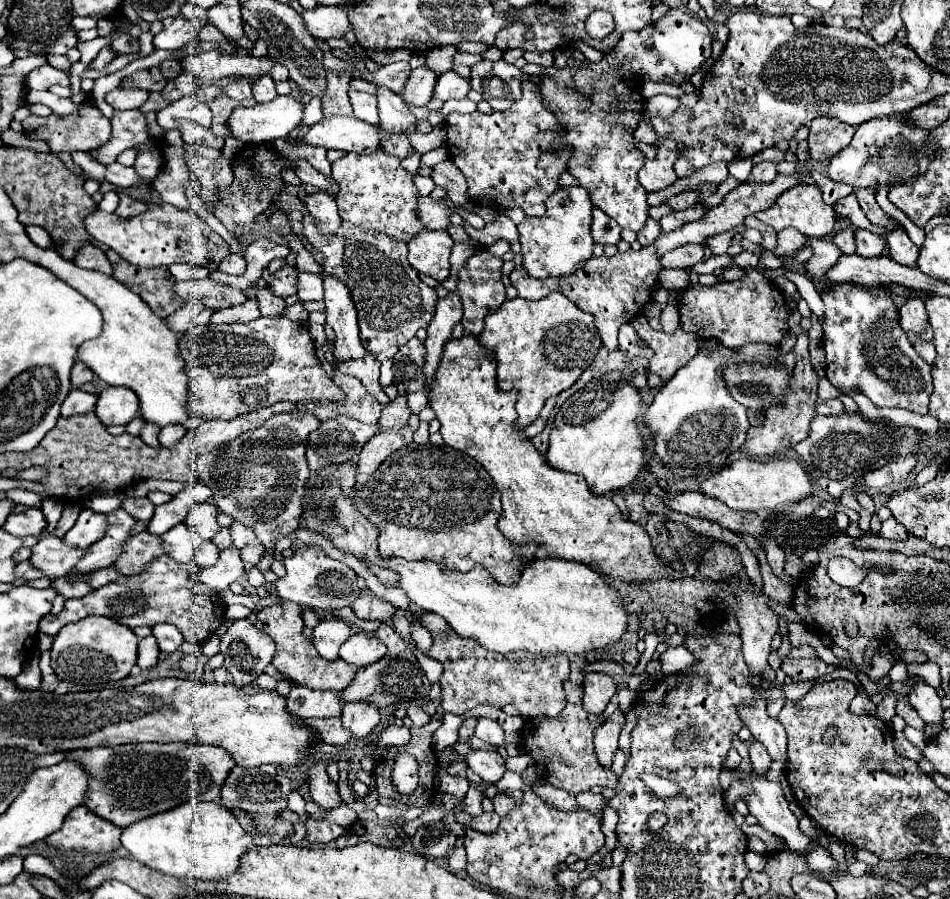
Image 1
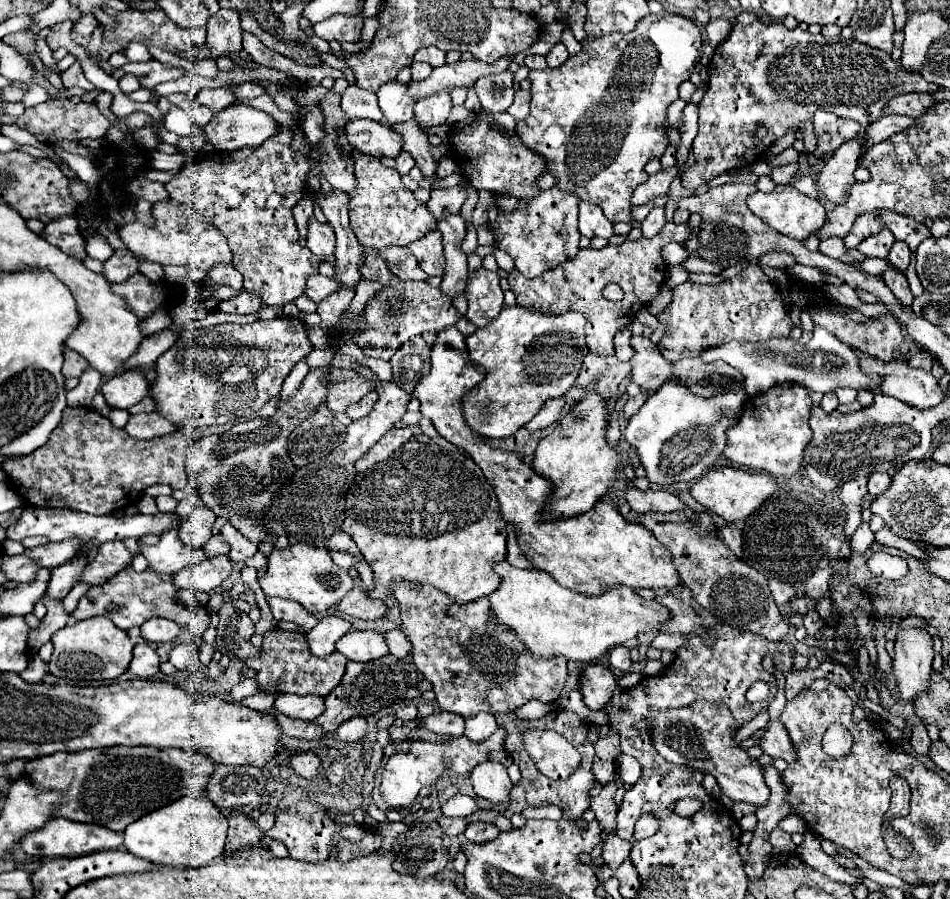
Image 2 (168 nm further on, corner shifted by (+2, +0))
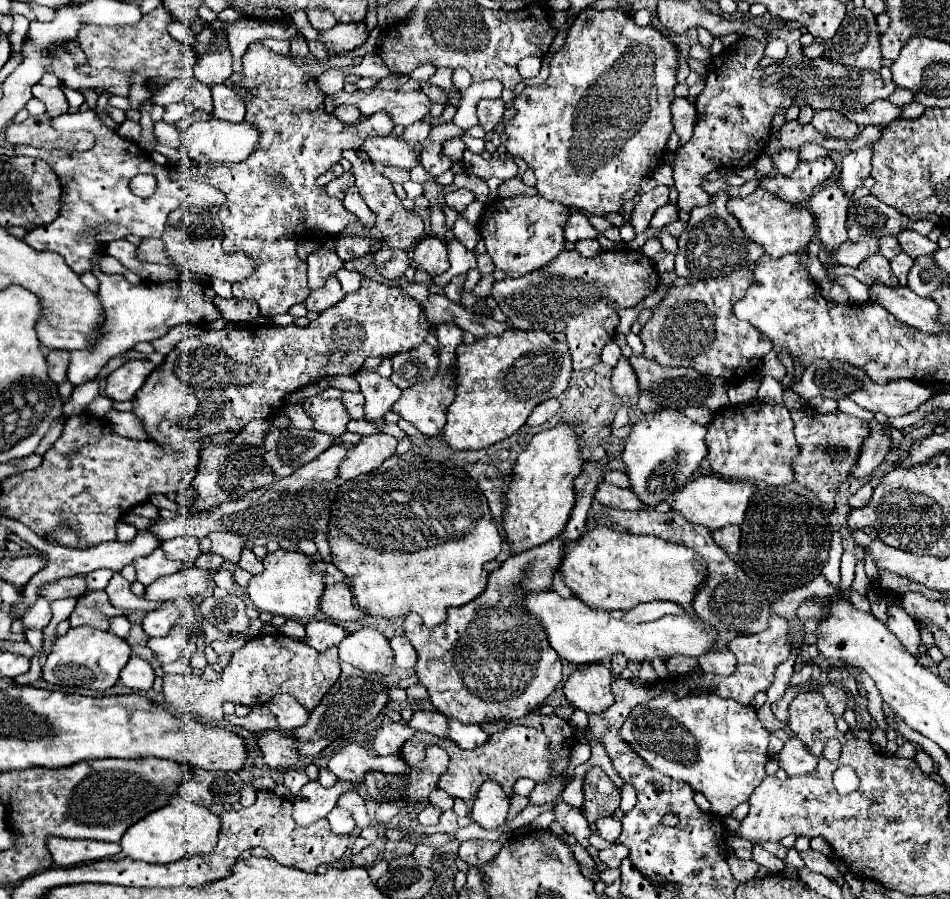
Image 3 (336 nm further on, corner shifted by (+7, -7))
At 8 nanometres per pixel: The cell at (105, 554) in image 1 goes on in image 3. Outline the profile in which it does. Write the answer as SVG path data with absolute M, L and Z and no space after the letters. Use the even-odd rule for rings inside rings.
M39 598L23 616L23 630L29 630L29 628L35 628L35 630L43 630L49 620L51 620L51 602L49 600L43 600Z

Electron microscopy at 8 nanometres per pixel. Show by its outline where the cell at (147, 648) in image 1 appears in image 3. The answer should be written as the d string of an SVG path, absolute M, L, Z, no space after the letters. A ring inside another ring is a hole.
M133 656L127 662L127 666L121 670L121 684L131 688L131 690L137 690L137 692L151 690L153 680L155 680L153 668L149 666L149 662L145 662L137 656Z

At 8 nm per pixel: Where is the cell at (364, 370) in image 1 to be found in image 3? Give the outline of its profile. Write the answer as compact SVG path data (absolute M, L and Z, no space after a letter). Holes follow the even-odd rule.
M313 396L303 404L303 408L313 418L315 422L313 428L317 432L325 432L333 436L335 440L333 444L343 444L341 438L347 432L345 426L349 422L349 416L340 399L321 400L321 396Z

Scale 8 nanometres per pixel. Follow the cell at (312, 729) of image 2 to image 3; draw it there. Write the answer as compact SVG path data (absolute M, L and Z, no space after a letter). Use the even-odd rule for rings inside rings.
M265 704L251 708L249 716L245 716L245 718L225 714L225 722L231 726L237 726L237 728L245 728L249 732L261 732L261 730L271 730L271 728L279 730L275 726L275 716L269 712L269 708Z

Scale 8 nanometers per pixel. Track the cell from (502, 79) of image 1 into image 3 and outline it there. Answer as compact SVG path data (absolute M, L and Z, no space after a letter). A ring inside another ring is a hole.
M481 100L477 104L477 118L485 132L491 132L503 118L505 106L501 100Z

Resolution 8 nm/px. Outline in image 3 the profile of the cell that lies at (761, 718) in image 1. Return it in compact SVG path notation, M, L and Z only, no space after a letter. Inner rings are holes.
M789 738L779 752L779 764L789 776L809 774L817 768L817 758L803 744L799 744L799 740Z

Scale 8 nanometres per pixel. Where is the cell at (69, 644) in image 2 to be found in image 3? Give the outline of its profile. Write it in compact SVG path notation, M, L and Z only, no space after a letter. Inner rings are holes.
M79 626L71 628L65 636L59 636L45 660L43 666L43 678L49 684L57 686L77 686L77 688L89 688L93 692L103 692L111 688L119 680L119 672L129 662L129 646L123 638L95 630L91 626Z

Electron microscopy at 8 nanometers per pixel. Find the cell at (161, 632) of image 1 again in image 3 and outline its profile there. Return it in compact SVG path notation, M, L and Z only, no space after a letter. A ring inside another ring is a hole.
M167 600L167 602L163 602L157 610L149 612L149 614L143 618L143 630L145 630L149 636L163 636L163 634L167 634L167 632L177 624L179 614L181 614L179 602Z

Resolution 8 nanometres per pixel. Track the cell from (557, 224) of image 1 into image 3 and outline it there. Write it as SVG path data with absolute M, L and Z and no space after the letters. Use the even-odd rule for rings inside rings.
M541 196L497 198L483 210L479 234L493 264L507 276L519 278L535 268L543 268L543 264L549 264L563 250L563 220L567 220L567 216L569 212L563 204L547 202Z

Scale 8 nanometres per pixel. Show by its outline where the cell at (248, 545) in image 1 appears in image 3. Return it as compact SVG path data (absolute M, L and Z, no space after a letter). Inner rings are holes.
M209 532L207 538L211 540L211 552L223 556L227 562L237 564L243 550L243 540L229 532Z

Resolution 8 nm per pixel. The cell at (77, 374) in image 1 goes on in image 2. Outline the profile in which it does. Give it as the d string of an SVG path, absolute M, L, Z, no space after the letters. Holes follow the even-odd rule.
M72 349L64 350L64 364L62 367L64 377L80 377L86 369L88 369L88 361L84 361L84 357L80 357Z

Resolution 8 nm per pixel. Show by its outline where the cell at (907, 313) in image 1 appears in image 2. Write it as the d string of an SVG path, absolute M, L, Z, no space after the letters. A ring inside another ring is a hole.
M884 273L882 279L884 279L884 283L888 285L888 289L896 295L896 299L898 299L902 305L906 305L906 307L912 305L914 297L912 297L910 287L908 287L908 281L906 281L906 277L904 277L902 273Z

